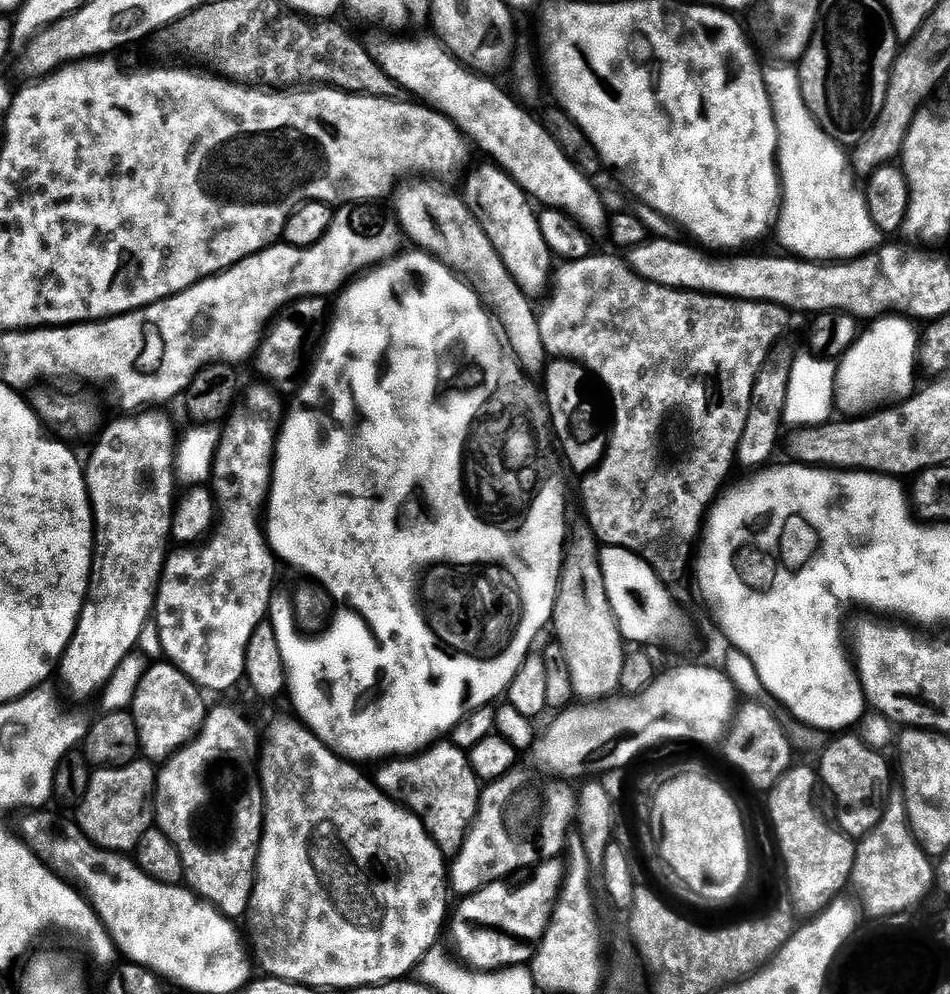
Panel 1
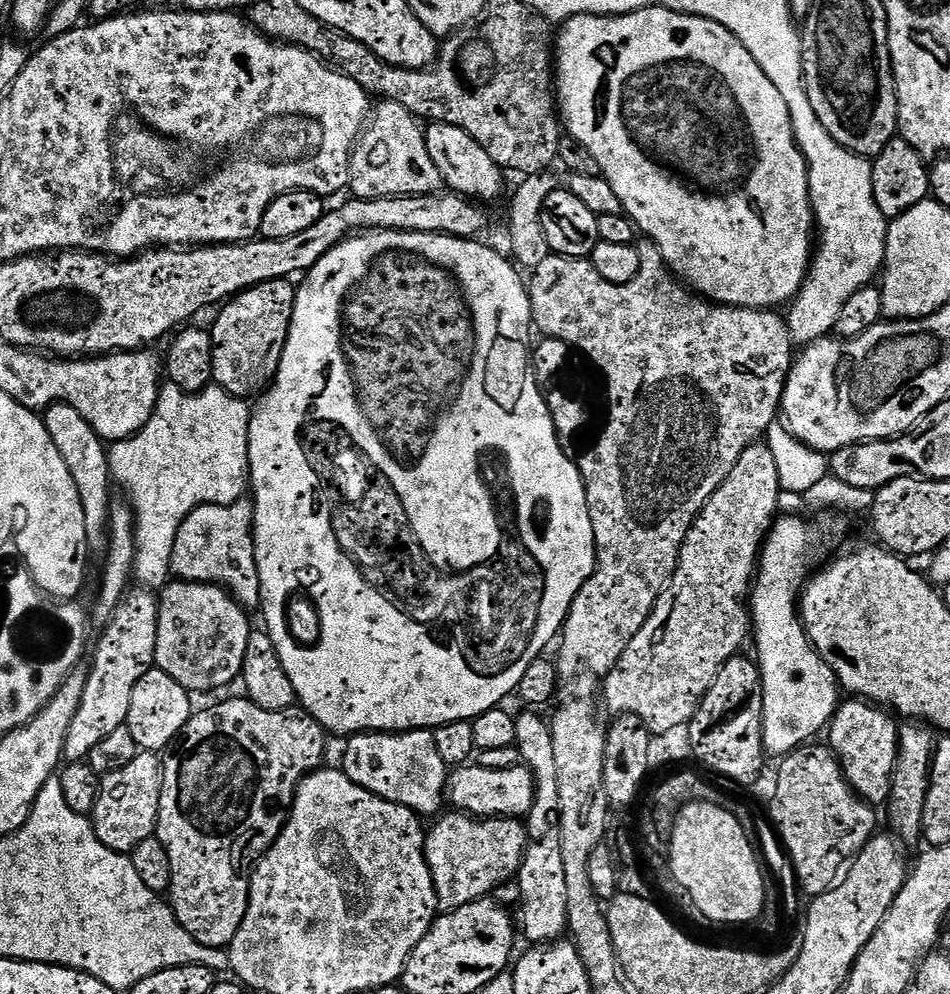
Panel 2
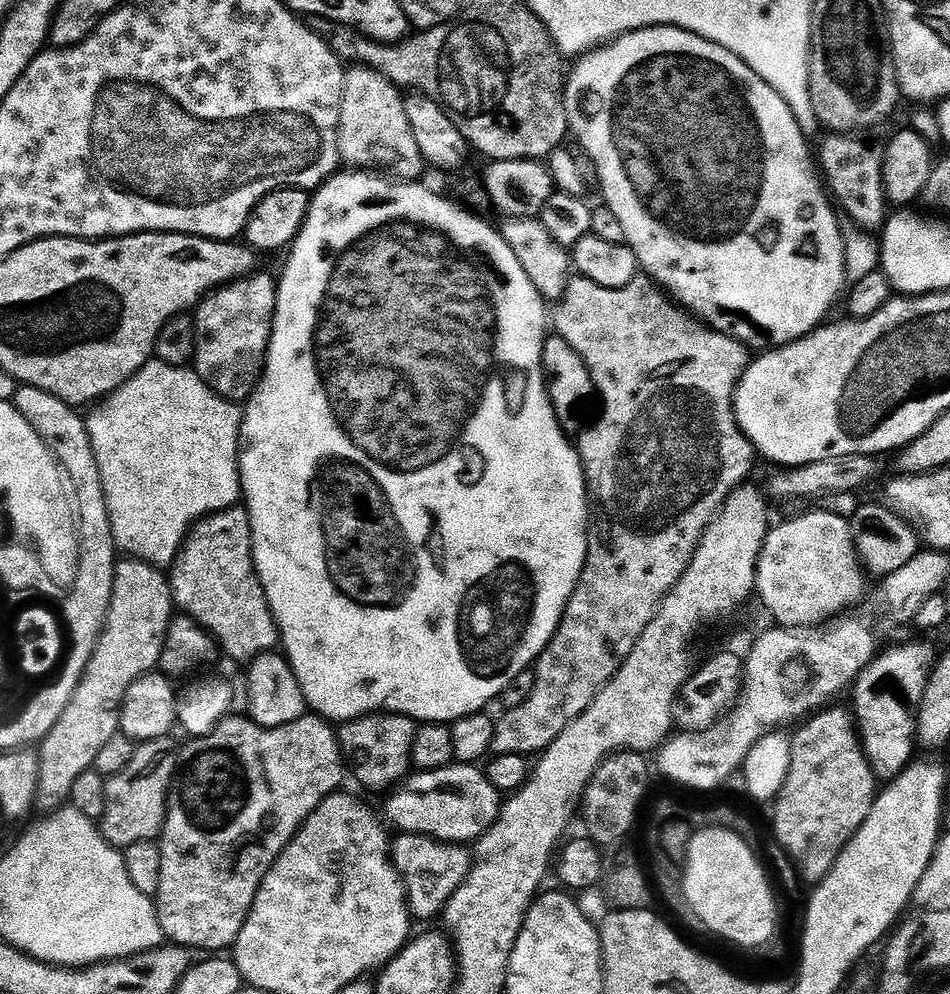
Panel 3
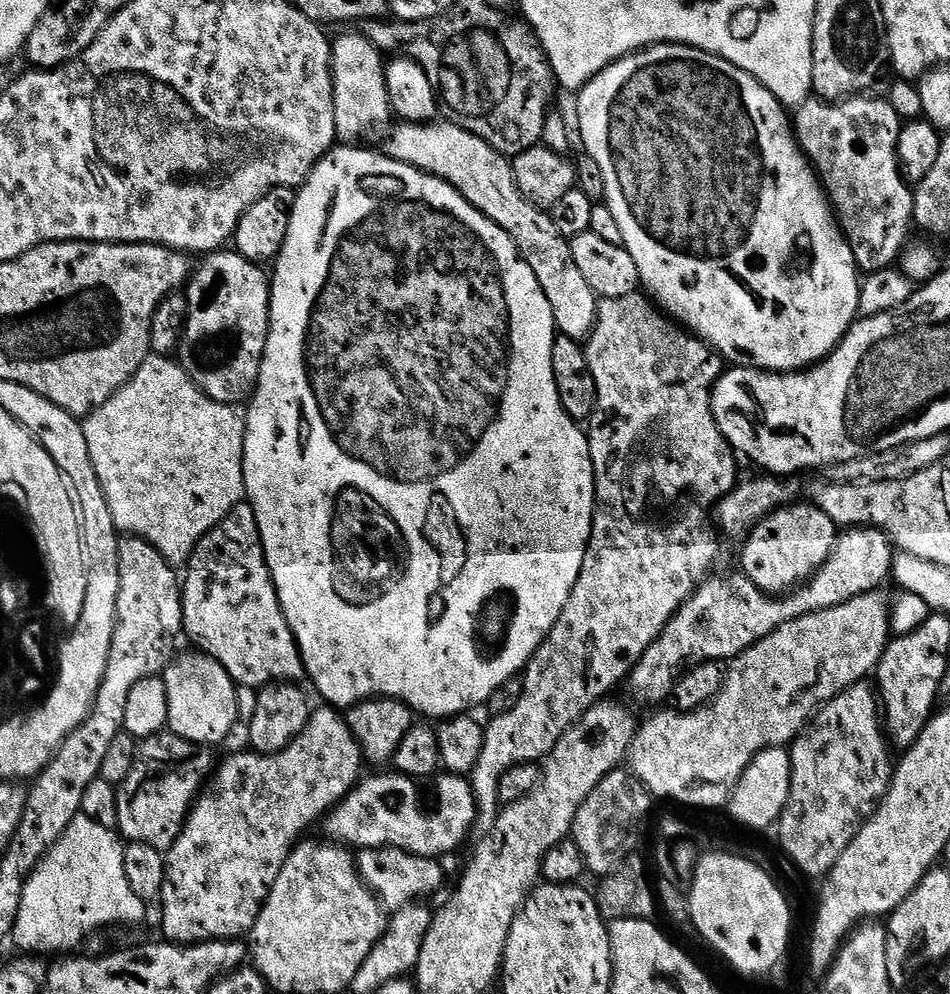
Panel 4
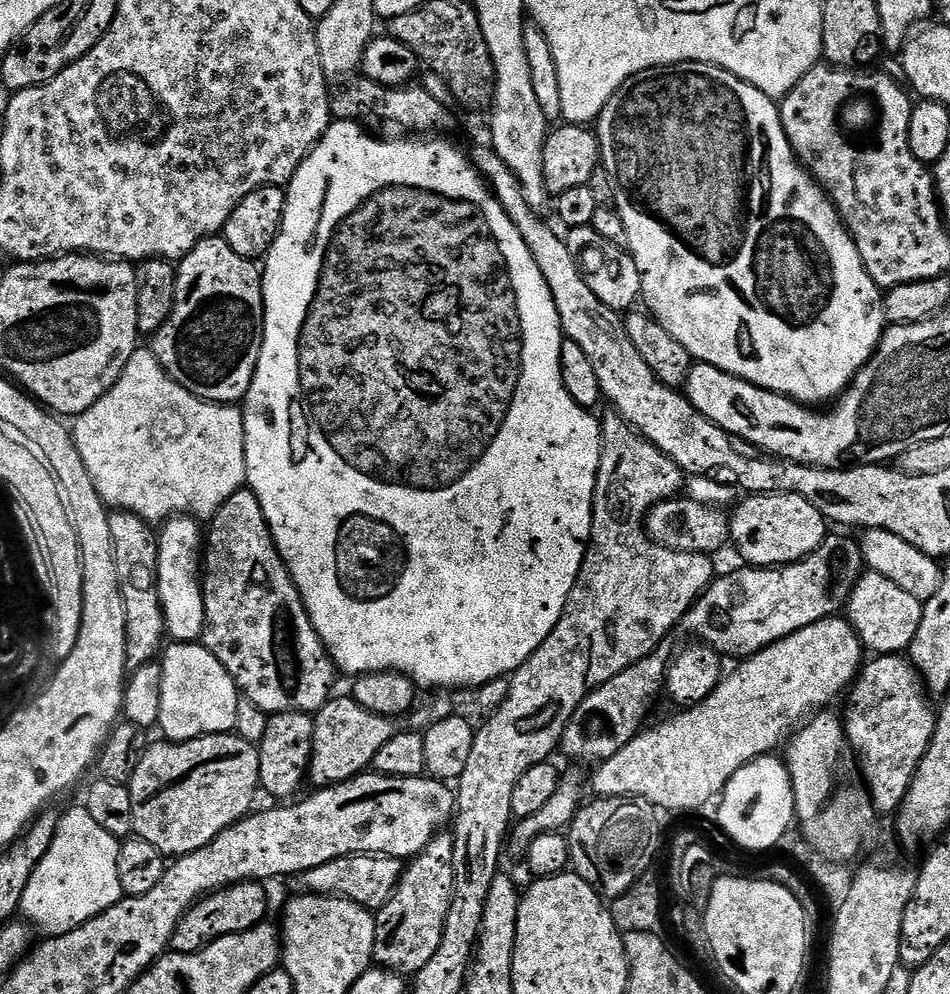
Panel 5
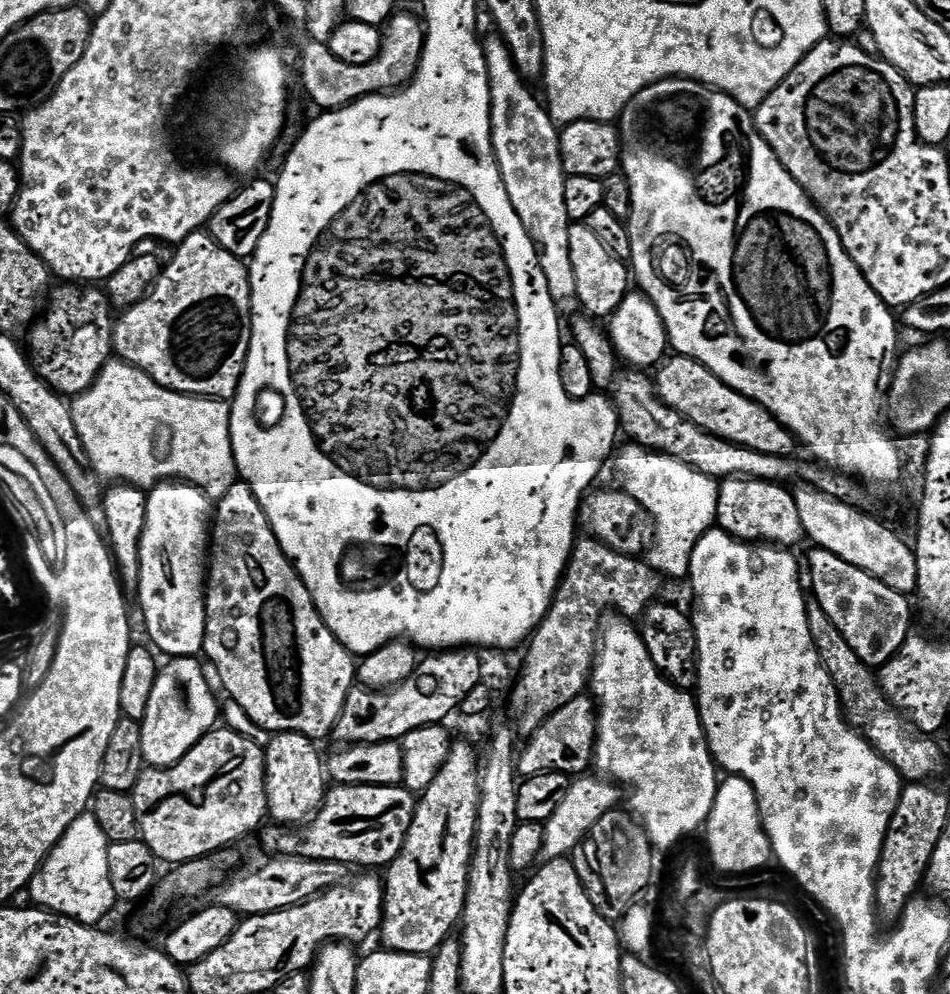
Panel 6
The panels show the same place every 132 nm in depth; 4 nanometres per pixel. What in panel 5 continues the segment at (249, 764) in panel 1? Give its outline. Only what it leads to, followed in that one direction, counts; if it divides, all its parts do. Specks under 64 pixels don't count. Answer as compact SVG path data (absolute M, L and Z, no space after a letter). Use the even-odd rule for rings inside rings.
M351 695L338 696L329 699L327 704L323 704L319 712L315 713L312 721L314 726L312 760L308 763L307 775L310 777L310 780L316 783L315 787L317 789L331 788L334 784L341 784L367 773L371 769L374 754L378 754L378 750L382 750L382 746L386 746L386 742L390 742L390 738L395 736L398 731L397 725L392 725L395 723L389 717L379 716L362 706L358 706L358 702L354 702ZM245 882L232 884L228 888L221 888L199 900L189 908L180 919L179 926L172 935L171 951L196 952L210 942L223 936L238 934L250 930L255 924L265 923L268 912L268 896L264 893L265 885L260 882Z

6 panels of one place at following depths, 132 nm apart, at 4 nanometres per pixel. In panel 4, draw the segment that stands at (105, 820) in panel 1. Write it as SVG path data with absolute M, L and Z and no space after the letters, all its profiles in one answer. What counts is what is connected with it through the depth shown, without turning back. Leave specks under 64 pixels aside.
M168 730L161 732L158 736L148 737L137 747L134 766L130 766L130 774L126 774L126 778L116 788L115 827L125 841L146 843L161 850L171 848L173 842L180 837L180 830L188 818L189 811L202 785L213 775L214 760L212 764L211 758L204 752L207 751L198 750L197 745L182 739L181 736L173 736Z

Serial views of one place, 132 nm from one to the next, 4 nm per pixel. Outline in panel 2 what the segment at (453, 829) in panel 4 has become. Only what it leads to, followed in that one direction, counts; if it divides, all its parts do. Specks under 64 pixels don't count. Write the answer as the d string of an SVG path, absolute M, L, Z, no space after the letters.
M460 766L451 773L447 799L453 809L477 818L524 818L534 806L536 780L527 766L490 770L479 766Z

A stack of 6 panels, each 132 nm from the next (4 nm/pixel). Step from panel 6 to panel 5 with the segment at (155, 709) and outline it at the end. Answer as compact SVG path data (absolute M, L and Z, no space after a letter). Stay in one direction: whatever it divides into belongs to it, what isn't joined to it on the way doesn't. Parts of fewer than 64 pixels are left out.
M169 643L163 649L159 665L162 670L162 706L158 728L164 731L165 741L193 740L199 736L231 733L235 729L232 727L240 716L242 705L240 690L226 666L222 666L203 643Z

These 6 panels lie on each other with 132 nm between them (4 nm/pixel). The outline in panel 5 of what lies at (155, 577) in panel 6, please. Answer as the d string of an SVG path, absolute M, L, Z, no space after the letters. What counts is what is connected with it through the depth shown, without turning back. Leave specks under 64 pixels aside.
M173 518L167 521L159 529L156 549L156 593L162 606L165 633L177 644L199 641L204 634L201 525L192 518Z

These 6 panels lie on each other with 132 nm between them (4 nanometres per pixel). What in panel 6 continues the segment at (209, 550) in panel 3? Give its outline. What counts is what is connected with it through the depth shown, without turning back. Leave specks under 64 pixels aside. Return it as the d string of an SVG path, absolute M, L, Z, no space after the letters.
M237 482L234 486L230 486L230 490L226 490L224 497L215 505L214 523L210 533L210 559L208 562L208 579L206 581L204 605L206 606L208 617L206 618L206 638L204 639L203 655L208 656L209 661L207 660L207 663L209 665L212 663L216 667L216 672L220 675L221 685L219 684L219 687L221 689L224 687L228 691L229 698L258 727L265 728L268 734L297 732L303 736L310 737L314 742L320 742L323 736L331 737L335 733L336 723L342 714L342 706L346 706L346 698L350 694L352 687L357 683L358 660L357 657L349 652L346 646L342 646L342 642L338 642L338 638L330 630L330 626L326 626L322 614L318 614L318 610L314 606L314 598L310 598L310 590L306 590L296 565L288 559L287 554L282 550L282 546L270 526L270 518L266 518L266 510L262 510L262 506L249 484Z

